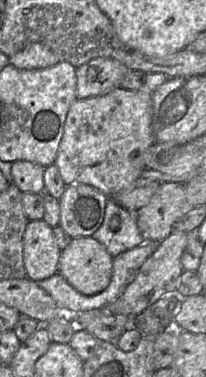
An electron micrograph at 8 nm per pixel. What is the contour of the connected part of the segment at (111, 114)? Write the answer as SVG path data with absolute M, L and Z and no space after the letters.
M120 88L104 95L76 99L72 102L54 162L64 184L66 186L74 183L87 184L108 197L129 189L141 177L143 159L139 153L143 153L156 142L152 130L152 108L152 93Z

